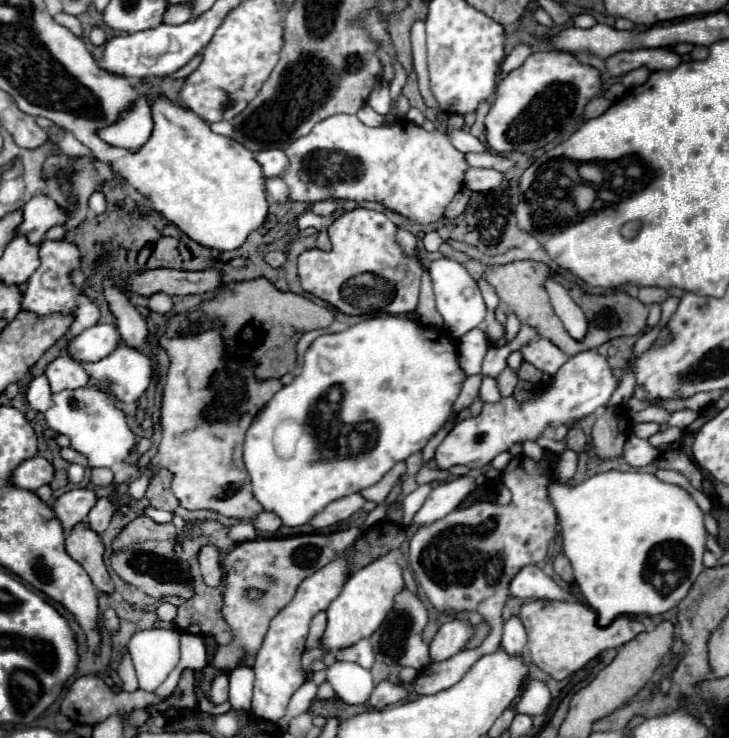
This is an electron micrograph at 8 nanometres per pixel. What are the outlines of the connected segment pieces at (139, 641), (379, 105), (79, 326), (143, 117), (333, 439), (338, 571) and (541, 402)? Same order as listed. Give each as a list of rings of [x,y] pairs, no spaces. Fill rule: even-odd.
[[[151,628],[135,632],[127,648],[137,670],[139,688],[155,692],[179,662],[179,632]]]
[[[381,80],[375,88],[373,88],[373,92],[371,92],[371,96],[367,98],[367,104],[375,110],[375,112],[379,112],[379,114],[389,114],[389,108],[391,108],[391,96],[389,96],[389,84],[385,82],[385,80]]]
[[[45,240],[41,244],[39,258],[41,258],[41,266],[29,278],[29,282],[25,286],[25,292],[23,292],[23,304],[21,304],[23,310],[33,310],[39,316],[47,316],[47,314],[53,314],[53,312],[63,312],[63,314],[73,312],[75,314],[75,320],[71,324],[71,334],[73,336],[77,336],[85,328],[97,324],[99,308],[83,294],[83,290],[73,286],[71,280],[69,280],[69,272],[79,268],[79,250],[77,250],[77,246],[67,242],[67,240]]]
[[[147,86],[139,88],[137,100],[131,108],[119,112],[119,120],[105,128],[97,128],[97,136],[109,144],[111,148],[123,148],[129,152],[137,152],[153,132],[153,116],[151,116],[151,98],[155,92]]]
[[[375,316],[343,332],[313,340],[305,352],[301,374],[267,402],[245,434],[243,460],[259,504],[275,512],[283,526],[303,526],[329,502],[377,484],[397,462],[419,452],[447,422],[467,378],[459,366],[455,344],[445,338],[449,338],[447,332],[421,326],[403,316]],[[285,420],[303,424],[305,434],[301,434],[293,454],[279,456],[273,436]]]
[[[341,554],[331,564],[327,564],[325,568],[321,568],[319,572],[315,572],[313,576],[303,580],[301,586],[297,588],[295,598],[283,610],[279,610],[275,614],[275,618],[271,620],[267,636],[263,640],[263,646],[257,652],[257,658],[253,664],[253,672],[255,672],[253,712],[259,718],[263,718],[267,722],[277,722],[285,714],[293,692],[305,682],[303,670],[301,670],[301,654],[305,650],[309,622],[317,612],[327,610],[331,600],[335,600],[339,596],[347,576],[349,576],[349,562],[347,562],[347,556]]]
[[[597,350],[571,356],[557,370],[551,386],[541,386],[535,390],[533,400],[519,402],[515,396],[507,396],[499,402],[485,402],[479,416],[455,424],[435,452],[437,468],[451,468],[455,464],[463,464],[467,468],[485,468],[497,454],[509,452],[515,444],[523,444],[527,440],[535,442],[549,428],[557,428],[561,424],[571,428],[581,418],[593,414],[597,408],[603,408],[615,388],[617,380],[613,378],[607,360],[597,354]]]

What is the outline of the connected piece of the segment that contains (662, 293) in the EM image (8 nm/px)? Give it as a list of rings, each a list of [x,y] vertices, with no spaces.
[[[639,288],[637,298],[639,298],[643,304],[647,304],[647,306],[651,306],[651,304],[661,304],[661,302],[665,302],[665,298],[667,298],[667,290],[665,290],[665,288]]]

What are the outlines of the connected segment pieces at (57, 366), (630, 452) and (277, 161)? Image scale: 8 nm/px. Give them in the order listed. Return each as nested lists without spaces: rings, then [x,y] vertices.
[[[59,356],[57,360],[53,360],[47,366],[45,376],[49,378],[51,392],[61,392],[65,388],[83,388],[89,384],[87,372],[71,356]]]
[[[629,436],[627,444],[625,444],[625,452],[623,452],[625,460],[635,466],[641,468],[645,464],[651,464],[657,456],[659,456],[659,448],[651,446],[647,440],[637,438],[637,436]]]
[[[281,148],[263,150],[263,152],[257,154],[257,160],[261,162],[263,172],[265,172],[267,178],[269,178],[269,176],[279,176],[279,178],[281,178],[283,172],[287,172],[287,164],[289,164],[289,160],[287,160],[285,150],[281,150]]]

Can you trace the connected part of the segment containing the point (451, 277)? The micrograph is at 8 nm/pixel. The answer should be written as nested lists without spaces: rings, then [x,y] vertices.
[[[447,258],[433,260],[429,270],[431,270],[431,280],[433,280],[433,292],[435,292],[435,300],[437,300],[437,310],[443,316],[445,330],[457,340],[463,334],[467,334],[469,330],[483,326],[487,308],[485,308],[485,302],[483,302],[481,292],[477,288],[477,282],[471,278],[471,274],[459,262],[447,260]]]

